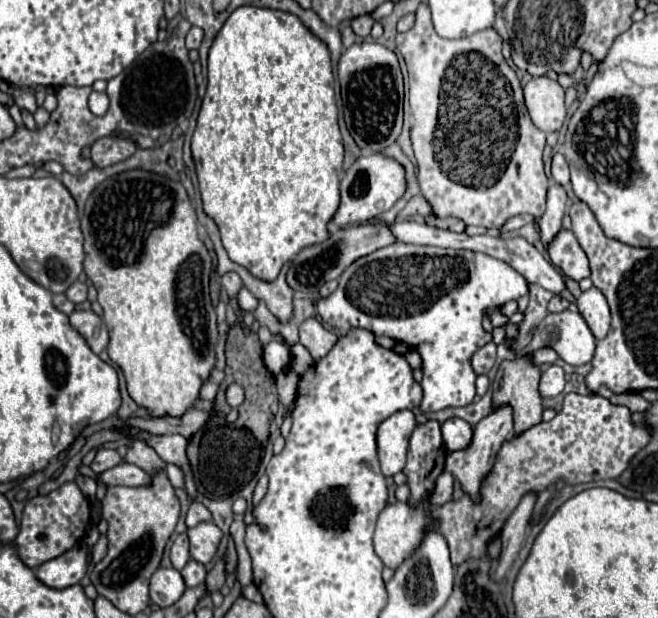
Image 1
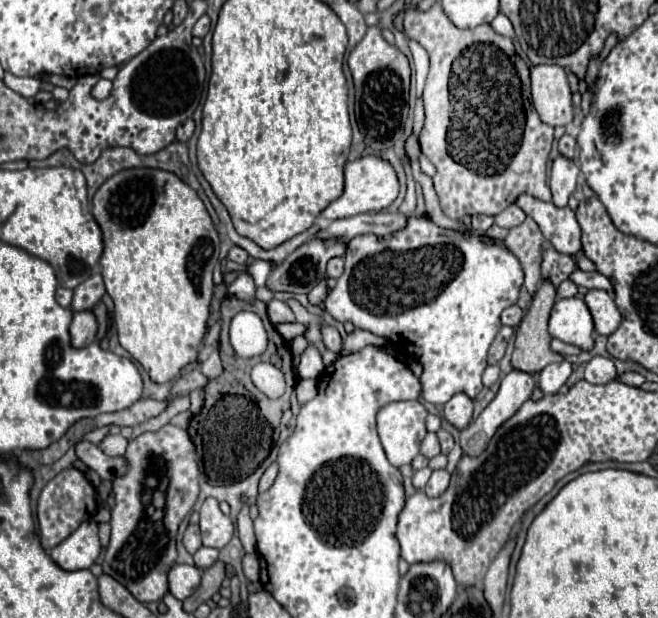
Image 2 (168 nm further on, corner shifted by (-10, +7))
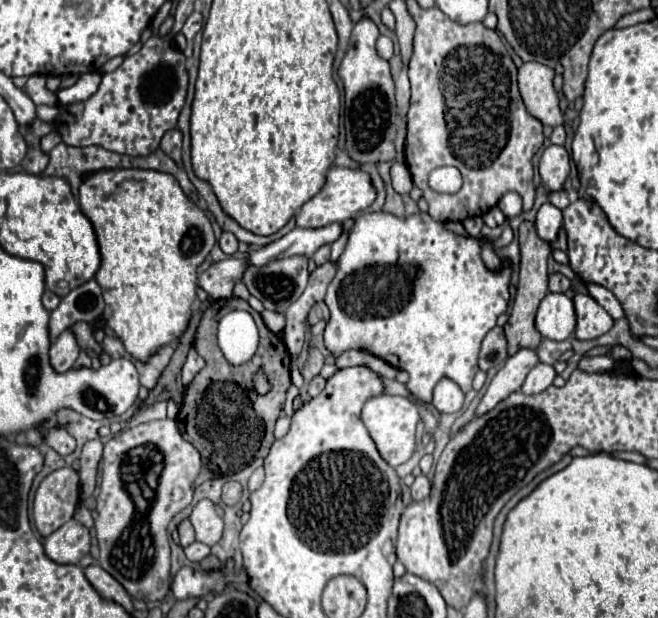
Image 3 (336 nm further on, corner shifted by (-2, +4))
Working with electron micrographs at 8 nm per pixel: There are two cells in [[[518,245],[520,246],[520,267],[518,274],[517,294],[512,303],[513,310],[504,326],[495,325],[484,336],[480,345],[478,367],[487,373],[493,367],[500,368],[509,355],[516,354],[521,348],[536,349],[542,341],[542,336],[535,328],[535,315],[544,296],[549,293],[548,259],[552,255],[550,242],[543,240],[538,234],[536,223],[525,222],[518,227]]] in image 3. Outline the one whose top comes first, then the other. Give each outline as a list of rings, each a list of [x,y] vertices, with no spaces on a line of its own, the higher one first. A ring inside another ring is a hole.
[[[525,222],[518,227],[518,245],[520,246],[520,267],[518,274],[517,294],[512,303],[513,310],[502,326],[508,342],[509,355],[516,354],[521,348],[536,349],[542,341],[542,336],[535,328],[535,315],[544,296],[549,293],[548,287],[548,259],[552,255],[550,242],[543,240],[538,234],[536,223]]]
[[[495,325],[482,340],[478,367],[487,373],[493,367],[502,367],[507,358],[509,358],[509,353],[505,333],[501,326]]]

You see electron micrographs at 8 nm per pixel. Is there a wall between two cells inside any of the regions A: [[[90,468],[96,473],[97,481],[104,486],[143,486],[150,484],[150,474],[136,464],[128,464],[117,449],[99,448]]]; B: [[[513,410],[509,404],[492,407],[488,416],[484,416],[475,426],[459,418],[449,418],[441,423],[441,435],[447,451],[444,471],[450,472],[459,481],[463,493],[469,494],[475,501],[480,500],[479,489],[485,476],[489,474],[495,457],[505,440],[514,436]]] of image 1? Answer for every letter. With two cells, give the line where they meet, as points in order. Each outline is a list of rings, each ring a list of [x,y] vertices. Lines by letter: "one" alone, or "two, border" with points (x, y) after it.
A: two, border (123, 460), (109, 467), (96, 475)
B: two, border (473, 427), (472, 436), (467, 445), (461, 449), (447, 452)

